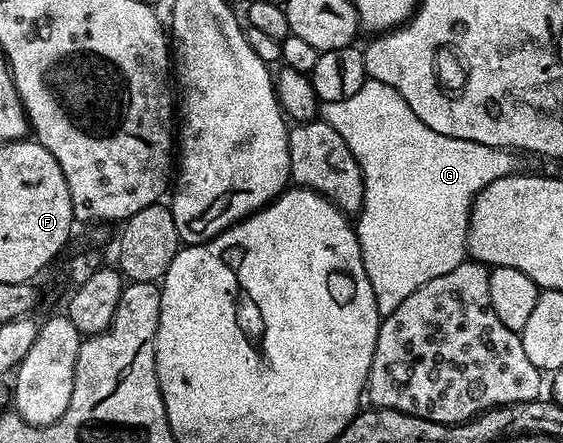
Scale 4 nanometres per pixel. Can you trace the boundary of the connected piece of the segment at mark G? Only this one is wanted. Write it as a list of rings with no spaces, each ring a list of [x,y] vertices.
[[[365,79],[363,86],[352,97],[342,98],[342,102],[323,102],[319,105],[318,112],[327,124],[334,126],[334,130],[342,134],[342,142],[350,146],[350,154],[354,154],[362,170],[364,204],[355,217],[354,227],[358,246],[362,250],[362,266],[366,266],[366,278],[370,278],[370,290],[374,290],[374,302],[381,317],[388,316],[394,310],[398,310],[398,306],[402,306],[402,302],[406,302],[406,298],[410,298],[410,294],[414,294],[418,286],[426,286],[426,282],[434,282],[434,278],[442,278],[442,274],[450,274],[450,270],[464,263],[468,251],[468,219],[472,213],[472,201],[480,192],[488,189],[490,182],[503,176],[511,176],[517,171],[517,153],[507,148],[482,146],[482,142],[472,142],[466,138],[446,138],[446,134],[438,134],[438,130],[426,126],[426,122],[422,122],[422,118],[418,118],[418,114],[414,114],[414,110],[406,106],[406,98],[402,98],[402,94],[394,90],[394,86],[386,86],[384,80]]]

